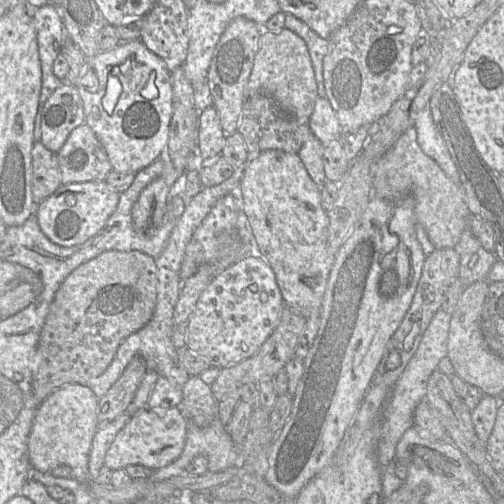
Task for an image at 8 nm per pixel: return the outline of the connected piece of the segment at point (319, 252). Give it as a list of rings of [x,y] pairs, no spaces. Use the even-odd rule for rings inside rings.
[[[268,150],[250,157],[245,164],[238,196],[250,223],[263,259],[275,273],[284,305],[298,310],[306,318],[321,308],[328,277],[336,254],[330,253],[329,220],[321,204],[321,189],[314,183],[296,153]]]

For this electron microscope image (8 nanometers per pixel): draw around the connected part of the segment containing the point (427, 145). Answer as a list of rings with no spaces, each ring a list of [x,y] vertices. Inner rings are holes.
[[[429,104],[418,114],[414,127],[422,151],[435,160],[452,181],[461,184],[459,171],[450,156],[442,134],[433,120]]]

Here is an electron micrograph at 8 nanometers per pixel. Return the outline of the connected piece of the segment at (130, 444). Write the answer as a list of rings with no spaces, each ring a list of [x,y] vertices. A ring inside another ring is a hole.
[[[179,406],[168,410],[152,410],[144,407],[136,411],[117,434],[106,453],[104,466],[112,471],[134,464],[152,470],[165,467],[181,455],[186,443],[187,428],[188,421]]]

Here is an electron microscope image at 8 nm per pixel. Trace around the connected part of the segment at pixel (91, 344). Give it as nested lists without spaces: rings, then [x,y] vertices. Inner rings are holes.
[[[106,251],[73,270],[57,290],[40,333],[38,370],[32,381],[35,400],[41,403],[63,385],[87,386],[91,379],[101,375],[113,360],[121,342],[152,318],[157,294],[156,259],[141,251]]]

